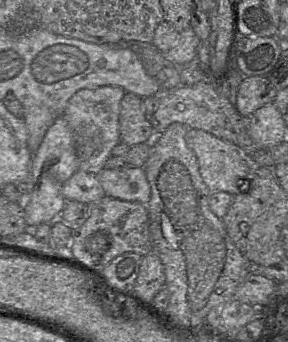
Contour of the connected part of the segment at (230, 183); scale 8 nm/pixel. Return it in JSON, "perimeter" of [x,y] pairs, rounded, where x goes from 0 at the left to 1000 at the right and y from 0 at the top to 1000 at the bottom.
{"perimeter":[[[653,377],[642,406],[684,462],[694,512],[729,561],[774,558],[823,570],[865,558],[878,491],[868,453],[813,421],[694,377]]]}

